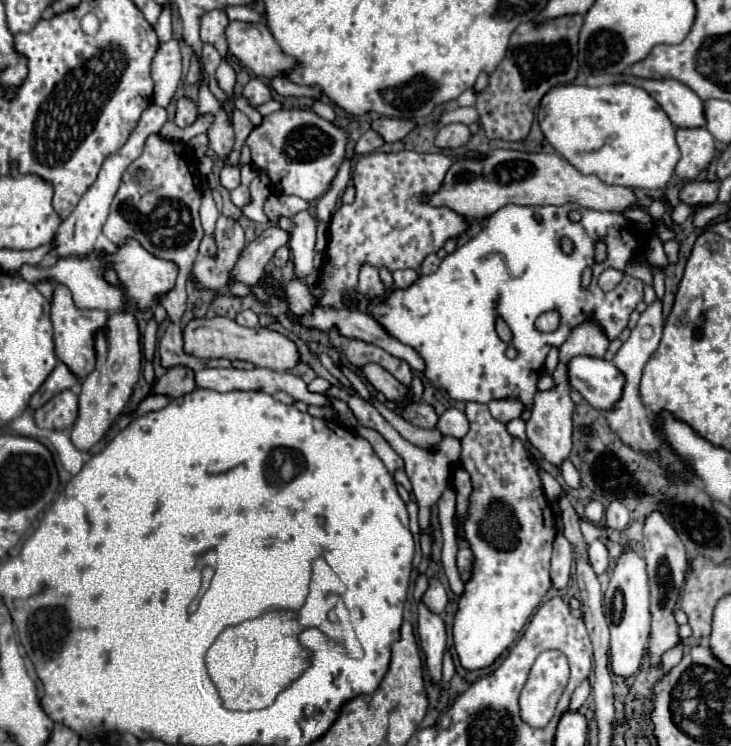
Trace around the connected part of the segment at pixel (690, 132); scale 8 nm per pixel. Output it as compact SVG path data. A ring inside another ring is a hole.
M677 128L677 146L681 160L675 174L683 180L693 180L707 168L715 154L715 140L707 128Z

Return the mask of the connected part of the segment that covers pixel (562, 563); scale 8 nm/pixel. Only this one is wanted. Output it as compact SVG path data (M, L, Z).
M557 536L553 542L553 558L551 558L551 582L553 588L563 590L571 578L573 564L573 546L565 540L565 536Z

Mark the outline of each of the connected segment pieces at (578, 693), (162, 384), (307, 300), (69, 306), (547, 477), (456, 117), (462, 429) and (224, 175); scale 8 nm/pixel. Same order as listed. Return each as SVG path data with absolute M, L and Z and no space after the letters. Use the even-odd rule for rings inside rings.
M585 680L573 694L571 694L571 702L569 702L569 708L567 708L567 712L573 712L573 710L579 710L581 706L583 706L583 702L587 700L587 696L589 696L589 682Z
M171 368L167 370L161 380L155 382L149 394L165 394L171 398L179 398L183 394L189 394L197 388L193 380L193 372L189 368Z
M291 280L283 288L283 294L287 294L287 298L289 298L289 310L293 314L309 312L309 308L313 308L313 296L311 296L309 288L305 284L301 284L299 280Z
M55 284L53 300L51 300L51 322L53 322L53 340L55 340L55 356L77 376L79 380L87 378L95 364L93 352L93 334L97 328L103 328L109 312L103 310L81 310L75 306L71 292L63 284Z
M539 470L539 478L541 478L541 484L543 484L543 492L545 492L545 496L547 496L551 502L555 502L557 496L559 496L559 492L561 492L559 482L557 482L551 474L547 474L545 470Z
M457 108L453 112L445 112L441 116L441 122L443 124L453 124L453 122L461 122L461 124L473 124L477 122L479 116L477 116L477 110L475 108Z
M449 408L443 412L443 416L437 422L437 430L443 436L453 436L453 438L463 438L469 432L469 420L467 416L457 410L457 408Z
M224 166L220 172L221 185L231 191L240 184L240 168L236 166Z

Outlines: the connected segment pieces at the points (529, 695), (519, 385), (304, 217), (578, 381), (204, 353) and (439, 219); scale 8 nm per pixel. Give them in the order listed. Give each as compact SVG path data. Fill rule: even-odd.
M547 650L547 652L539 654L531 672L529 672L529 678L527 678L527 682L521 690L521 696L519 696L521 720L527 722L533 728L543 728L551 720L551 716L555 714L557 700L563 694L563 690L567 686L567 680L569 680L569 664L567 664L567 660L561 652Z
M509 204L509 206L505 206L505 208L501 208L501 210L497 210L497 212L495 212L495 214L493 214L493 216L489 216L489 220L487 220L487 224L485 224L485 226L483 226L483 230L481 230L481 232L479 232L479 234L477 234L477 236L475 236L475 238L471 238L471 240L469 240L469 242L467 242L467 244L463 244L463 246L459 246L459 248L457 248L457 250L455 250L455 252L451 252L451 254L449 254L449 256L447 256L447 258L445 258L445 260L443 260L443 262L441 262L441 266L439 266L439 270L437 270L437 272L433 272L433 274L429 274L429 276L419 276L419 278L417 278L417 280L415 280L415 282L413 282L413 284L411 284L411 286L409 286L409 288L407 288L407 290L405 290L405 288L397 288L397 290L391 290L391 288L387 288L387 290L385 290L385 294L383 294L383 298L371 298L371 300L369 300L369 316L373 316L373 318L375 318L375 320L377 320L377 322L379 322L379 324L381 324L381 326L383 326L383 328L385 328L385 330L387 330L387 334L389 334L389 336L393 336L393 338L397 338L397 340L399 340L399 342L401 342L401 344L407 344L407 346L411 346L411 348L413 348L413 350L415 350L415 352L417 352L417 354L419 354L419 356L421 356L421 358L423 358L423 360L425 360L425 372L423 372L423 374L425 374L425 376L427 376L427 380L429 380L429 382L431 382L431 384L433 384L433 386L435 386L435 388L443 388L443 390L445 390L445 392L447 392L447 394L449 394L449 396L451 396L451 398L453 398L453 400L461 400L461 402L469 402L469 400L471 400L471 402L479 402L479 404L489 404L489 402L491 402L491 400L507 400L507 398L515 398L515 400L519 400L519 402L521 402L521 404L523 404L523 406L525 406L525 408L531 408L531 406L533 406L533 398L535 398L535 394L537 394L537 380L539 380L539 376L529 376L529 374L533 374L533 372L539 372L539 370L541 370L541 366L543 366L543 362L545 362L545 356L547 356L547 352L549 352L549 348L551 348L551 346L561 346L561 342L563 342L563 340L565 340L565 338L567 338L567 336L569 336L569 332L571 332L571 330L573 330L573 328L575 328L575 326L577 326L577 324L581 324L581 322L583 322L583 320L587 320L587 318L589 318L589 314L591 314L591 316L595 316L595 318L597 318L597 320L599 320L599 324L601 324L601 326L603 326L603 328L605 328L605 334L607 334L607 338L609 338L609 340L613 340L613 338L617 338L617 336L619 336L619 334L621 334L621 332L623 332L623 328L625 328L625 326L627 326L627 322L629 322L629 316L631 316L631 312L633 312L633 310L635 310L635 306L637 306L637 302L639 302L639 300L641 300L641 298L643 298L643 282L641 282L641 280L637 280L637 278L631 278L631 276L627 276L627 274L625 274L625 276L623 276L623 278L621 278L621 282L619 282L619 284L617 284L617 288L615 288L615 290L611 290L611 292L607 292L607 294L605 294L605 292L603 292L603 290L601 290L601 288L599 288L599 286L597 286L597 278L599 278L599 274L601 274L601 272L603 272L603 270L605 270L605 268L615 268L615 270L623 270L623 268L625 268L625 264L627 264L627 260L629 260L629 258L631 258L631 256L633 256L633 252L635 252L635 250L637 250L637 248L639 248L639 246L641 246L641 240L637 240L637 236L635 236L635 232L633 232L633 230L631 230L631 228L629 228L629 224L627 224L627 220L625 220L625 218L623 218L623 216L621 216L621 214L617 214L617 212L605 212L605 211L597 211L597 210L591 210L591 209L585 209L585 208L579 208L579 206L577 206L577 204L565 204L565 206L515 206L515 204ZM571 210L579 210L579 212L580 212L580 213L581 213L581 216L582 216L582 218L581 218L581 220L580 220L580 221L579 221L579 222L577 222L577 224L573 224L573 222L569 222L569 220L567 220L567 214L569 214L569 212L571 212ZM535 212L537 212L537 214L541 214L541 218L543 218L543 222L541 222L541 224L539 224L539 222L535 222L535 218L533 218L533 214L535 214ZM555 226L565 226L565 228L561 228L561 236L567 236L567 238L571 238L571 240L573 240L573 244L575 244L575 252L573 252L573 254L563 254L563 252L561 252L561 248L559 248L559 240L557 240L557 236L555 236ZM597 238L603 238L603 240L605 240L605 242L607 242L607 248L609 248L609 250L607 250L607 260L605 260L605 264L595 264L595 262L593 262L593 252L591 252L591 250L589 250L589 252L583 252L583 250L577 250L577 248L583 248L583 246L577 246L577 244L581 244L581 242L579 242L579 240L597 240ZM585 266L591 266L591 268L593 268L593 282L591 282L591 288L589 288L589 290L583 290L583 288L581 288L581 270L583 270L583 268L585 268ZM549 310L559 310L559 314L561 314L561 326L559 326L559 330L555 330L555 332L551 332L551 334L545 334L545 332L539 332L539 330L537 330L537 328L535 328L535 320L537 320L537 316L539 316L539 314L543 314L543 312L549 312ZM495 316L501 316L501 318L503 318L503 320L505 320L505 322L507 322L507 324L509 324L509 328L511 328L511 332L513 332L513 346L515 346L515 348L517 348L517 352L519 352L519 354L517 354L517 358L515 358L515 360L509 360L509 358L507 358L507 356L505 356L505 348L507 348L507 346L505 346L505 342L501 342L501 340L499 340L499 336L497 336L497 332L495 332Z
M299 212L291 218L281 218L279 226L289 232L289 246L293 250L293 264L297 276L309 276L313 272L315 254L315 224L317 220L309 212Z
M575 356L567 364L567 374L571 388L597 410L609 410L621 398L625 378L605 358Z
M193 318L185 330L183 330L183 342L185 342L185 352L191 356L199 358L227 358L227 360L245 360L251 362L259 368L269 368L269 370L289 370L299 362L299 354L295 344L273 330L267 330L263 326L259 328L245 328L239 326L235 320L229 318Z
M403 150L397 154L367 154L361 156L353 170L357 190L353 204L343 204L329 222L327 262L323 266L323 298L319 304L345 308L343 290L357 286L361 264L375 268L419 268L427 254L443 248L447 238L457 238L467 220L449 208L427 206L421 198L441 186L451 158L445 154L417 154Z

